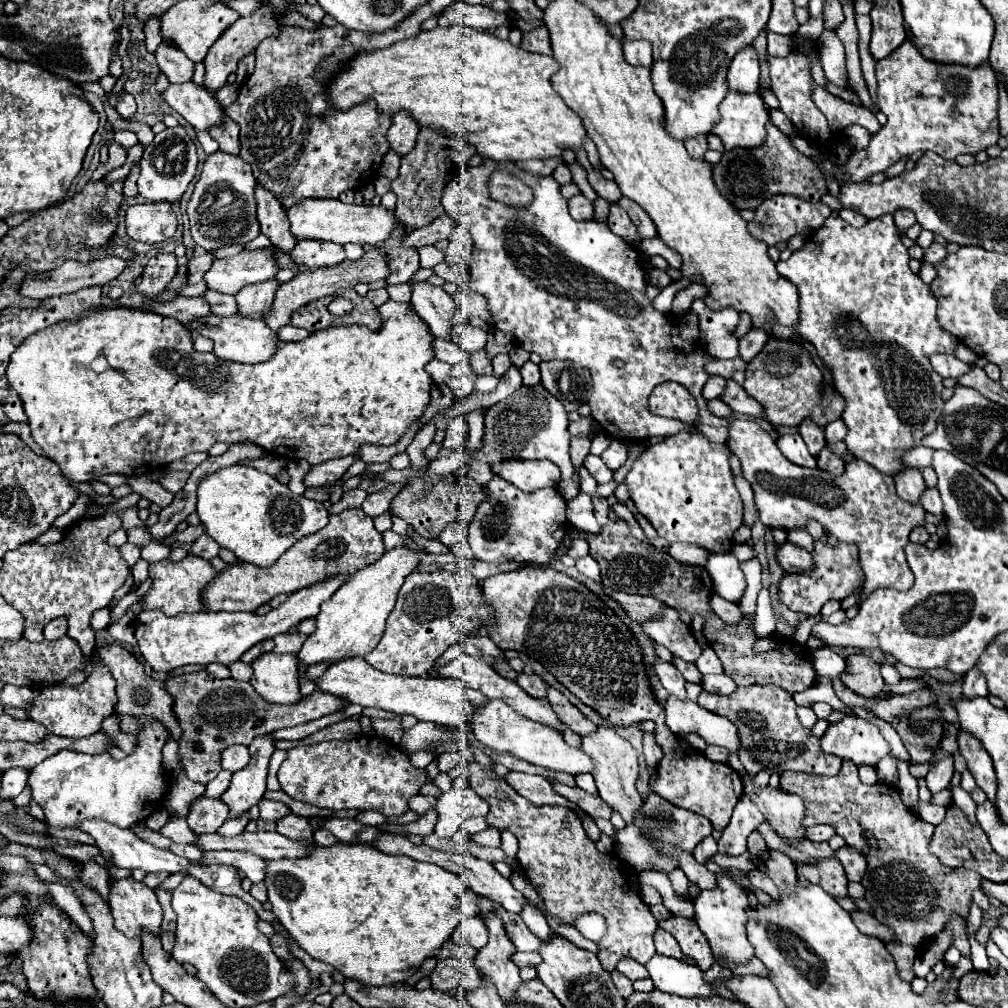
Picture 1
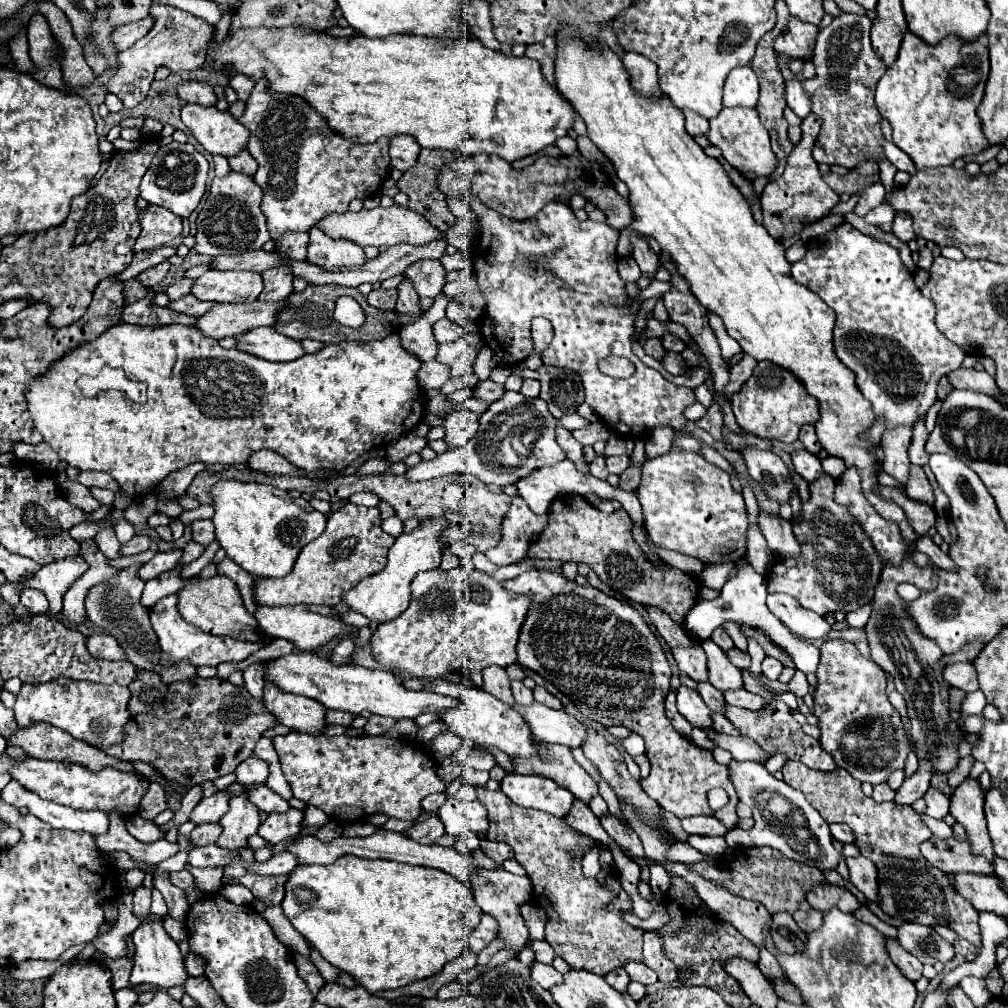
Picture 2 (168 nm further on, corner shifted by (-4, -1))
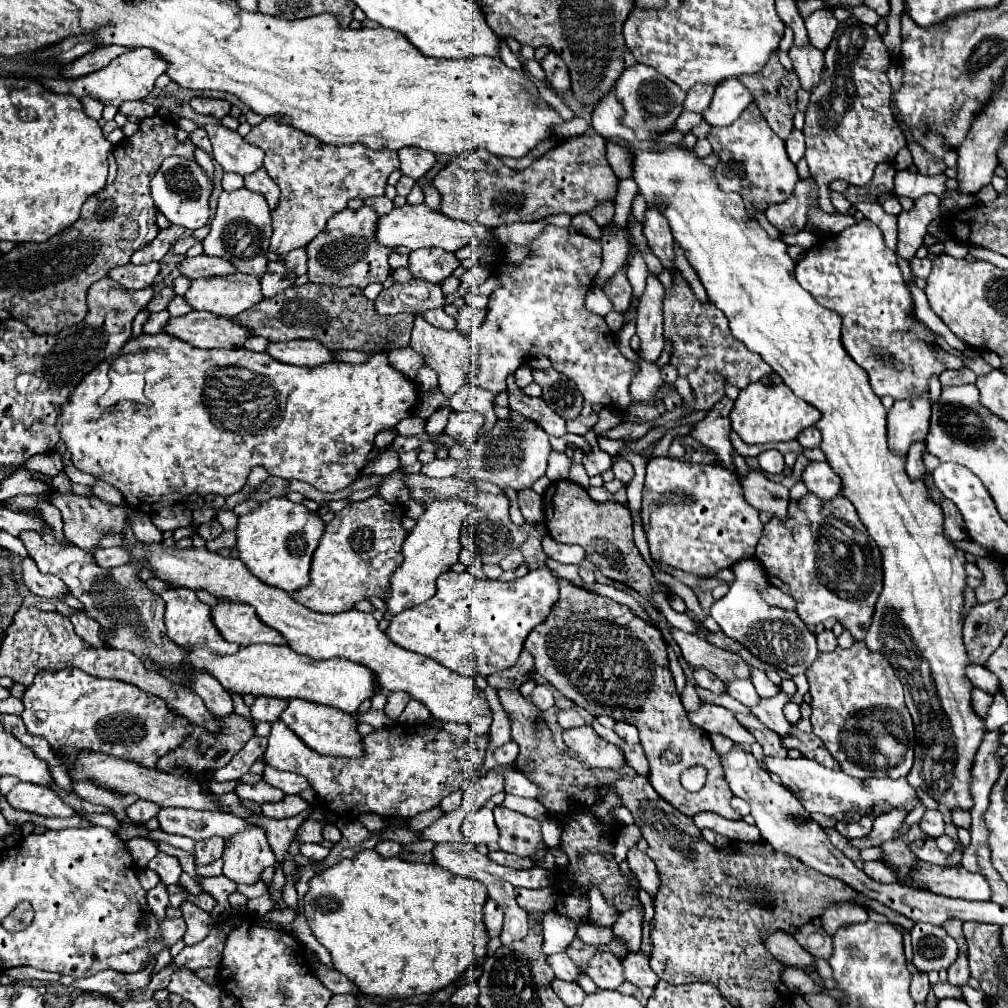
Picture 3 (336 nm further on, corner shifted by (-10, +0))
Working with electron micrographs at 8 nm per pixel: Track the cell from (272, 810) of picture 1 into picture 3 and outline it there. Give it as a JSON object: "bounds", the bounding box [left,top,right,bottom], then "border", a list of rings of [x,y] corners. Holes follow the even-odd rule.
{"bounds":[236,779,284,805],"border":[[[262,779],[262,781],[258,781],[258,783],[238,783],[236,795],[238,795],[240,799],[250,799],[250,801],[256,801],[256,803],[262,805],[262,803],[266,803],[266,801],[270,801],[270,803],[280,801],[284,793],[278,791],[278,789],[274,789],[274,787],[270,787],[270,785]]]}

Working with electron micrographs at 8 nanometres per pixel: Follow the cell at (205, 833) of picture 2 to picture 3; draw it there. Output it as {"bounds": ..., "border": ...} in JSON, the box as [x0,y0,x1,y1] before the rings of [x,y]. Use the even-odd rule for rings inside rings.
{"bounds":[194,837,224,865],"border":[[[210,837],[196,841],[194,855],[196,855],[196,865],[210,865],[216,859],[220,859],[224,853],[224,839],[222,837]]]}

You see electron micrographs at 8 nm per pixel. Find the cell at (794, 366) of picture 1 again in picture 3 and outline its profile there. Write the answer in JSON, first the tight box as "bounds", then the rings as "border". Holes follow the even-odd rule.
{"bounds":[730,373,820,445],"border":[[[776,373],[742,389],[730,411],[732,429],[748,445],[792,441],[798,437],[800,431],[804,431],[810,425],[816,425],[818,419],[820,419],[820,411],[816,407],[812,407],[810,403],[806,403],[804,399],[796,397],[790,391],[790,387],[786,387],[784,381]]]}

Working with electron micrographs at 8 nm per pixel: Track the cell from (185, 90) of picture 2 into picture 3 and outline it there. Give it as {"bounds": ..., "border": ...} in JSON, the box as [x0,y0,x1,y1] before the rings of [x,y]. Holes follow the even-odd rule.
{"bounds":[190,97,230,119],"border":[[[194,97],[190,101],[190,107],[200,115],[212,115],[214,119],[222,119],[230,113],[230,103],[224,99],[202,99]]]}

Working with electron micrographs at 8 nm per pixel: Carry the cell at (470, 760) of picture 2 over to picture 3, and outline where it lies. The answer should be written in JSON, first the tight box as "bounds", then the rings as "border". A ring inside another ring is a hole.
{"bounds":[494,741,518,765],"border":[[[508,741],[506,745],[494,749],[494,759],[500,763],[500,765],[512,765],[518,757],[518,743],[514,741]]]}

